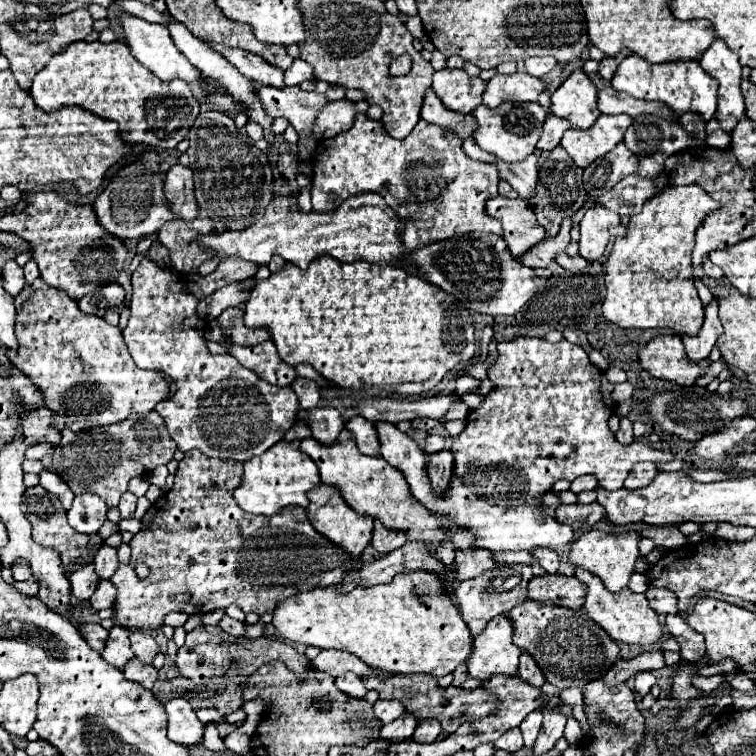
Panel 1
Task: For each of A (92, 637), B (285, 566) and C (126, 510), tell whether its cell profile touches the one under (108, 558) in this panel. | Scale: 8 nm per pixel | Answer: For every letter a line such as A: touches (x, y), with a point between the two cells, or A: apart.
A: apart
B: touches (114, 571)
C: apart

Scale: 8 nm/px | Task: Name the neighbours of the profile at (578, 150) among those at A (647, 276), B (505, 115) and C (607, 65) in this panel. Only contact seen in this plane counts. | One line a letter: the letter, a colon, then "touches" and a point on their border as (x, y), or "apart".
A: apart
B: apart
C: apart

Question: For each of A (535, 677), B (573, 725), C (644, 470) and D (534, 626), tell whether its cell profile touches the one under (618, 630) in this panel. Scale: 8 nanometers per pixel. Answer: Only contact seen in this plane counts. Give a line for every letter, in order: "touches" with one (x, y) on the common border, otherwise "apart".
A: apart
B: apart
C: apart
D: touches (599, 625)

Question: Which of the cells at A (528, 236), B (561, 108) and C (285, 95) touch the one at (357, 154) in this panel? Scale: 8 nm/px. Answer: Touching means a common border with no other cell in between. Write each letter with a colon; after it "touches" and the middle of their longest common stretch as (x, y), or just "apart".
A: touches (493, 216)
B: apart
C: touches (316, 150)

